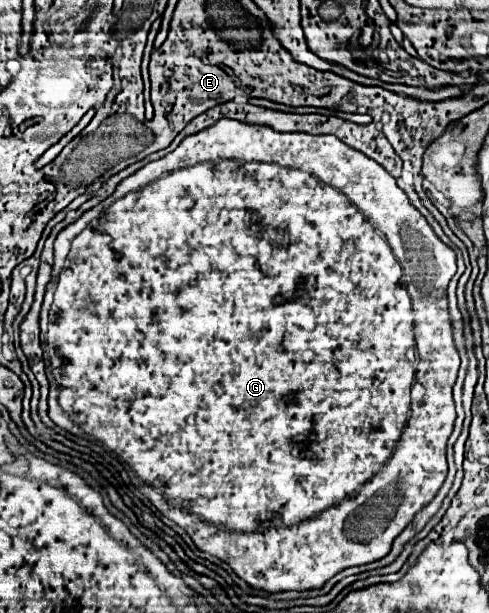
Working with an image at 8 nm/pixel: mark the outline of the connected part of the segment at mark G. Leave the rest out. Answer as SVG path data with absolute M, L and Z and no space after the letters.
M229 118L217 120L213 126L193 136L187 136L167 156L145 164L135 174L121 180L109 198L99 202L95 208L87 210L79 220L75 220L73 224L69 224L57 234L55 262L53 262L53 274L51 274L53 278L46 287L39 318L40 340L44 343L47 333L51 374L57 384L57 388L49 388L49 418L57 422L59 428L75 436L93 438L93 440L97 438L97 442L101 440L105 446L109 446L109 450L113 450L123 462L127 462L137 472L141 480L139 482L135 480L135 484L151 500L151 504L163 516L167 516L177 526L181 526L201 552L213 554L219 560L227 562L231 570L249 586L265 592L323 588L323 584L331 580L337 572L349 566L361 566L387 556L393 540L415 518L415 514L435 498L435 494L445 482L445 476L447 476L445 446L453 432L453 422L455 422L453 386L459 370L459 354L453 346L451 320L447 312L447 284L453 278L455 270L457 270L455 252L439 240L439 236L429 226L425 216L409 202L407 194L395 184L393 176L381 164L367 158L363 152L357 152L355 148L341 144L341 140L337 140L337 136L333 134L313 136L305 132L277 132L269 126L247 124L247 122L237 122Z

